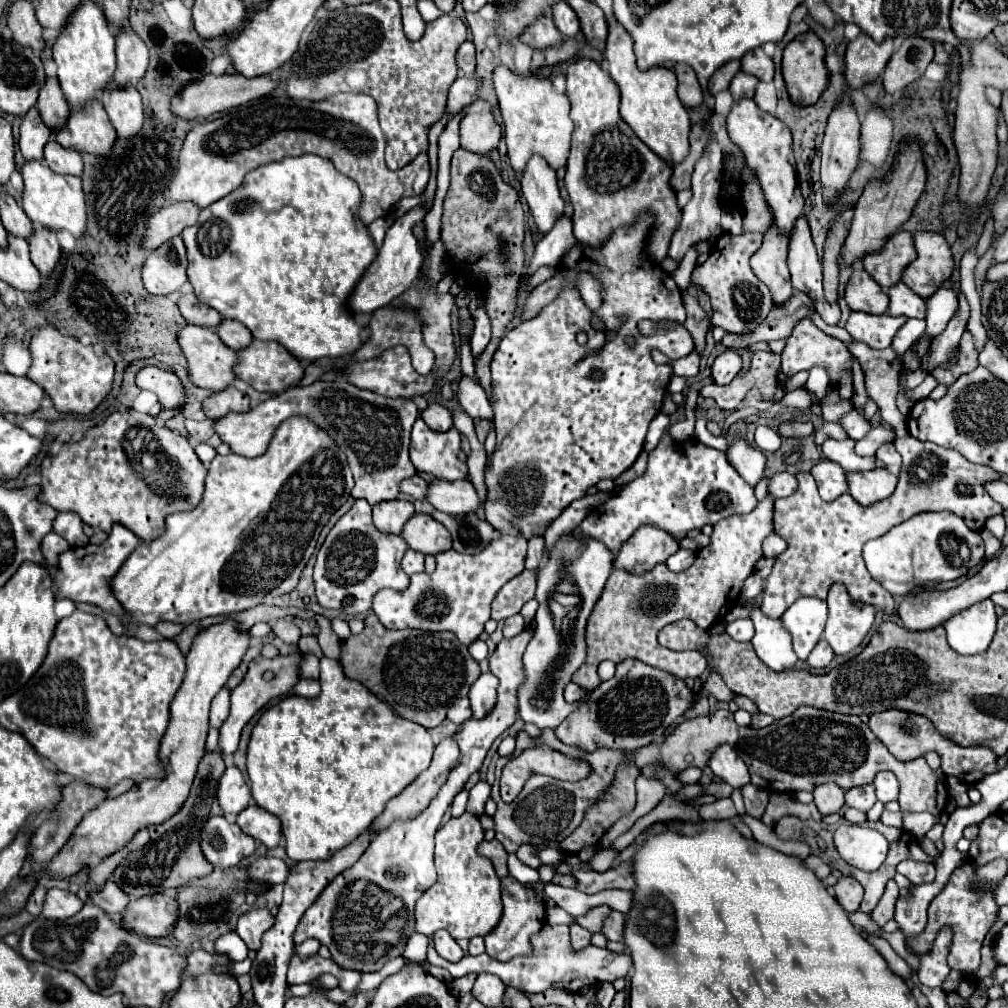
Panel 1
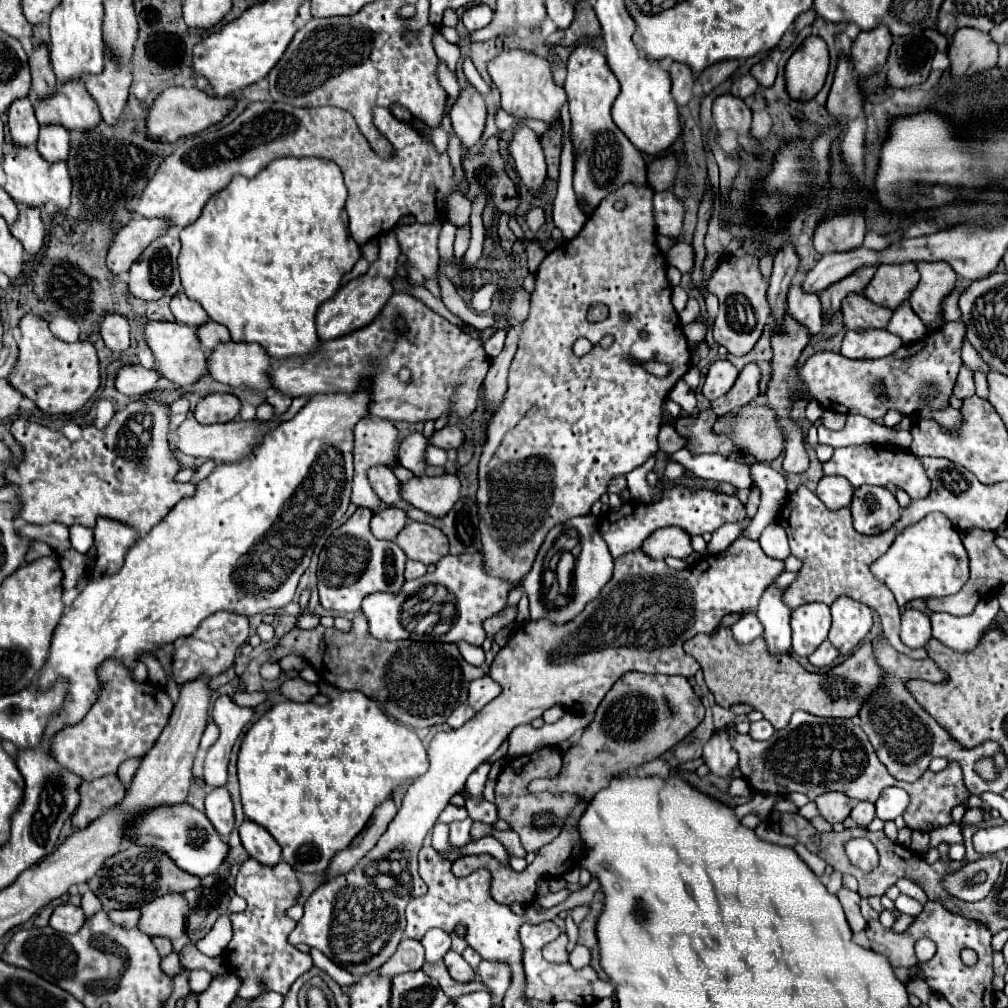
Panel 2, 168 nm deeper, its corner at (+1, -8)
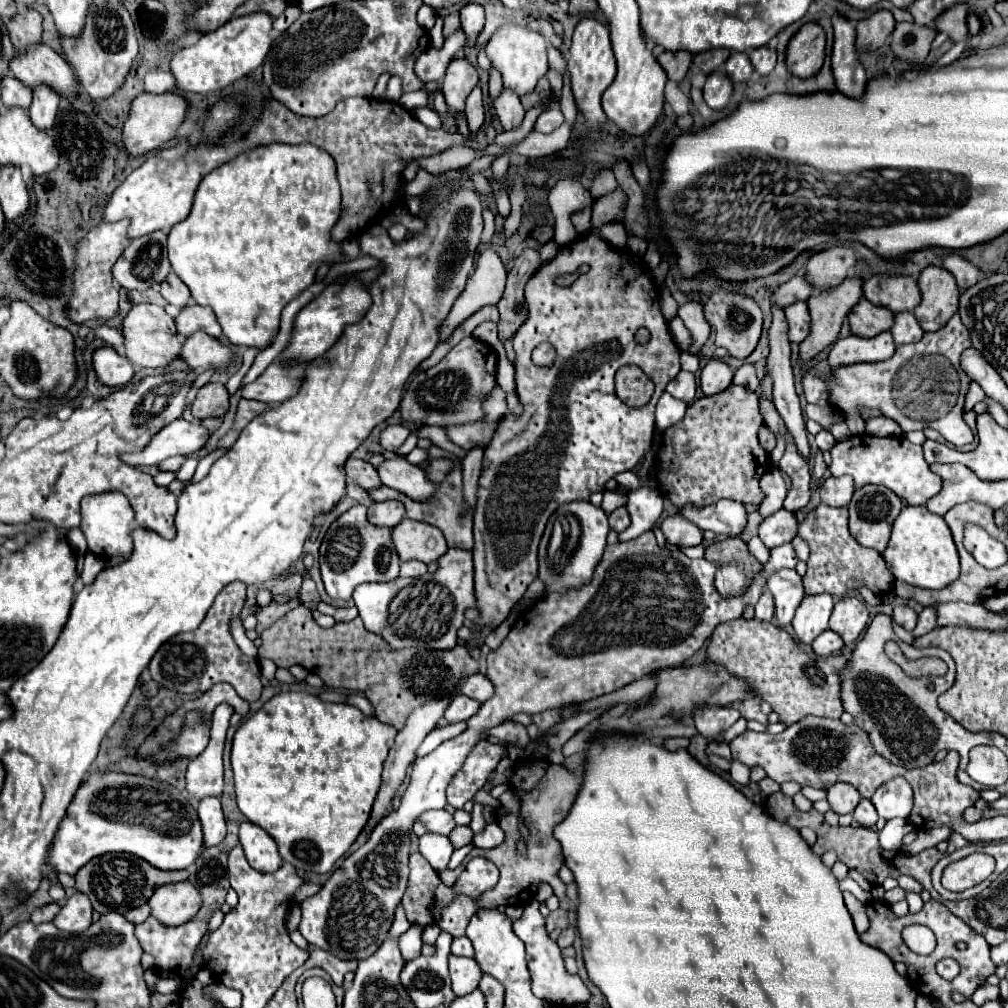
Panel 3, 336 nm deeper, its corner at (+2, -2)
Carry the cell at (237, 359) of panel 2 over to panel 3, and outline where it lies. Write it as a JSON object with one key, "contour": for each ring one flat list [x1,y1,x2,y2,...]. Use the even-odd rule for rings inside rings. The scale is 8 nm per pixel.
{"contour":[[197,331,185,339,181,357,187,361,189,367,199,369,199,371,227,369,235,361,231,345,221,343,219,339,207,335,207,333,201,333,201,331]]}

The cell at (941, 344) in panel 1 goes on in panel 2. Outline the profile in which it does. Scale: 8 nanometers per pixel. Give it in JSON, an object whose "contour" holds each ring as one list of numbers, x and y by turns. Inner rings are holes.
{"contour":[[966,341,966,347,962,347,962,361,972,373,976,373,977,370,990,373,990,367,982,361,980,355,974,351,974,347,970,347,970,343]]}

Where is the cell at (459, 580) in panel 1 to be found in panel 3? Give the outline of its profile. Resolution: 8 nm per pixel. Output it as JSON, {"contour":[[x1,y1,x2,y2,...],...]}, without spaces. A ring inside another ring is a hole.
{"contour":[[449,549,439,557,439,569,423,577,399,577,389,583,363,583,355,589,353,601,365,629,385,637,393,649,421,645,425,649,451,649,457,645,457,631,463,627,465,609,477,607,473,587,473,555,467,549]]}

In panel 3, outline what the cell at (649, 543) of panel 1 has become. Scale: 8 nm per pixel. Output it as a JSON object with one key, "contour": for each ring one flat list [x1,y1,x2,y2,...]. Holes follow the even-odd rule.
{"contour":[[667,517,661,523,661,531,667,539,667,543,673,545,681,545,681,547,691,547,691,545,699,545,703,541,703,533,697,525,693,525,691,521,683,519,683,517]]}

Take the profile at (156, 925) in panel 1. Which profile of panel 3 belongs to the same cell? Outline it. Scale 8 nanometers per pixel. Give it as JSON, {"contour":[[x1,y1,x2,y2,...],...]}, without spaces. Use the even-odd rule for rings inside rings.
{"contour":[[189,881,161,885,149,899,149,907,157,921,175,927,193,919,201,907,201,895]]}

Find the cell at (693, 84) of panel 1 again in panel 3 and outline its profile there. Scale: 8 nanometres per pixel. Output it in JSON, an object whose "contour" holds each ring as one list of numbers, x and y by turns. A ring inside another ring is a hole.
{"contour":[[663,51,657,61,661,63,661,67,667,71,667,77,669,81,675,81,675,83,681,83,685,77,687,77,687,71,693,63,693,55,689,51,677,51,677,53,669,53,669,51]]}

